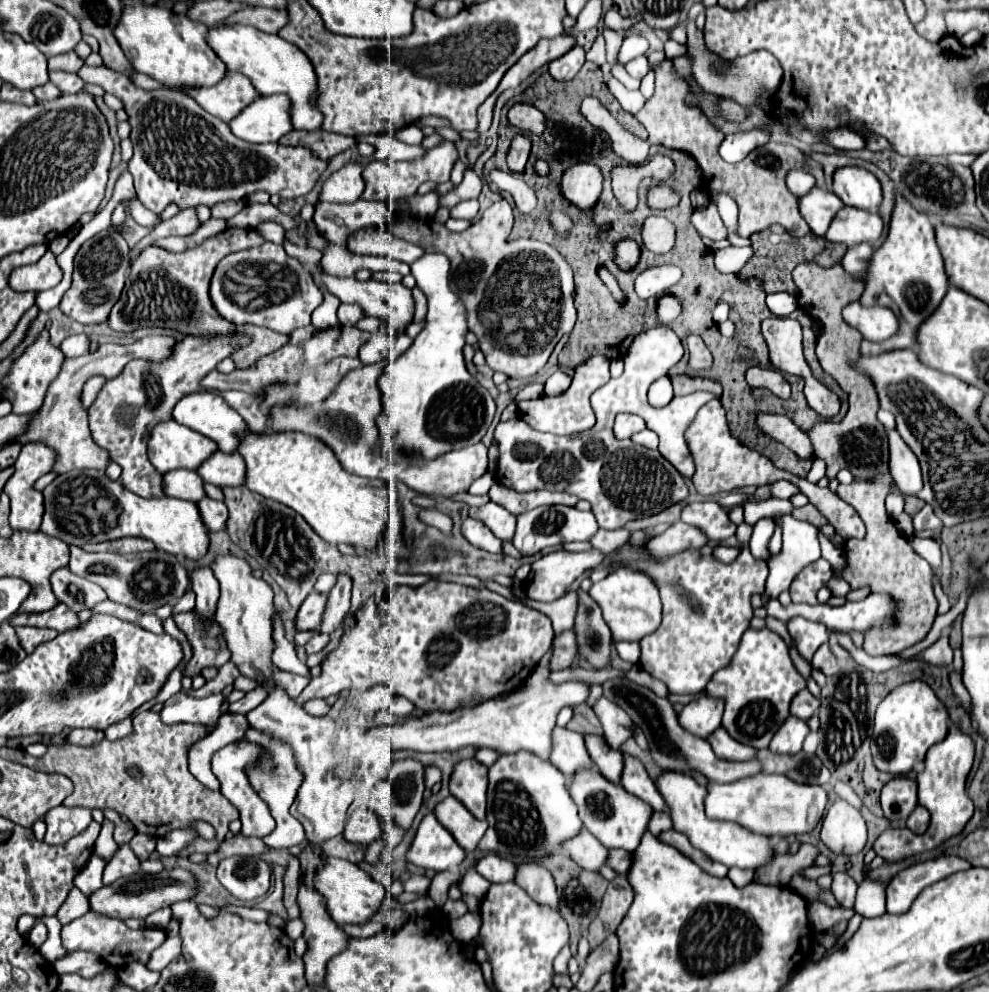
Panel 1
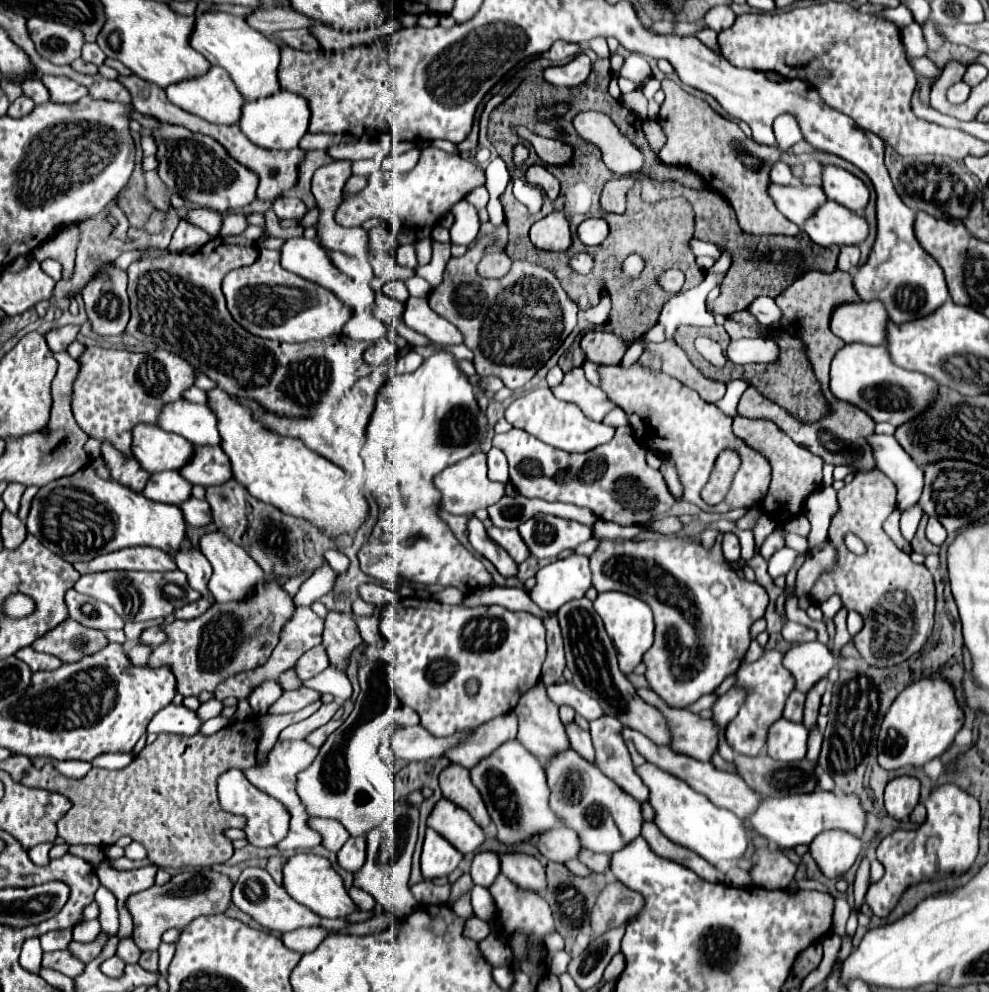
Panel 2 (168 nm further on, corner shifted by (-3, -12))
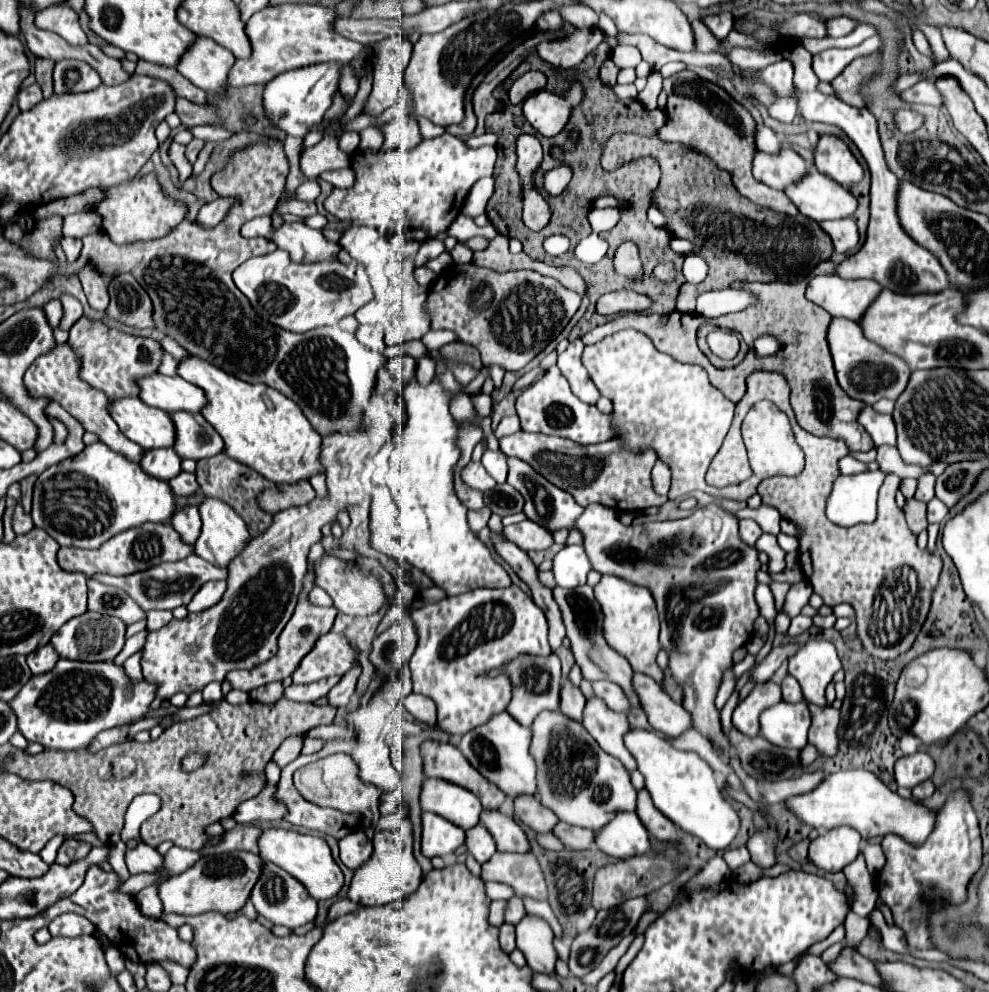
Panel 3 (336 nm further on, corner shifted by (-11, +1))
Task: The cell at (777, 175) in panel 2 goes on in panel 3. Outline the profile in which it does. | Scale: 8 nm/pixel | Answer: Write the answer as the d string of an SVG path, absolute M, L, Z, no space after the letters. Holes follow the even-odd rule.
M764 124L758 126L756 138L758 138L758 148L760 148L762 152L780 152L780 148L782 148L776 132L770 130L770 128L764 126Z

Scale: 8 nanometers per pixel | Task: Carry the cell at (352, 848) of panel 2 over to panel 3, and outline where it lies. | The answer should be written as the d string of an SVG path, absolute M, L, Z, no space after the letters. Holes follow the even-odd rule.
M356 830L340 840L340 860L356 870L360 864L364 864L372 854L372 840L362 832Z

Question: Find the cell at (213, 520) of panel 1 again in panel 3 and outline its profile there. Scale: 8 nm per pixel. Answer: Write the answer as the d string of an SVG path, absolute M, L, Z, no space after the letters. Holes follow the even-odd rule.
M180 472L180 476L176 476L172 482L168 482L170 484L170 488L172 488L172 492L176 494L176 496L184 496L184 498L188 498L188 496L192 496L192 494L196 494L198 492L198 482L196 482L196 476L194 474L188 474L188 472Z

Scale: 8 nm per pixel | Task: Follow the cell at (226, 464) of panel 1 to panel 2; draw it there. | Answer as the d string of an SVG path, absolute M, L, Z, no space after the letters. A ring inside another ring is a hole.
M194 445L194 449L196 453L192 455L192 461L188 461L184 469L178 469L186 481L190 481L192 485L210 487L210 485L222 485L232 477L230 461L220 447Z

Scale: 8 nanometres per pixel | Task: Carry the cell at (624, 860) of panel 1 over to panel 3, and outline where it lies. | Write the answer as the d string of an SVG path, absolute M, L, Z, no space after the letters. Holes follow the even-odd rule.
M560 822L556 826L556 832L554 832L568 848L572 850L588 850L594 846L594 840L596 840L596 834L586 830L586 828L576 828L576 826L568 826L564 822Z

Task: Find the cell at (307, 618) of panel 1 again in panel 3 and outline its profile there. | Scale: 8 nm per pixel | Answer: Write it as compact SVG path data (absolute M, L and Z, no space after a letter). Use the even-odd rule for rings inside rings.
M310 550L310 554L308 554L308 576L306 576L304 588L302 588L302 592L300 592L300 596L298 596L296 612L294 612L292 618L288 620L286 628L282 630L280 640L278 640L278 642L282 642L282 648L278 648L278 652L276 652L276 656L272 656L272 660L260 664L260 668L252 668L252 670L232 670L232 672L228 672L226 680L232 684L232 688L244 690L244 692L252 692L252 690L258 688L258 686L264 686L264 684L270 684L270 682L284 680L284 678L292 676L292 672L298 668L300 660L312 650L314 642L316 642L322 634L330 632L330 628L332 628L332 624L334 624L334 618L336 618L336 614L338 614L336 608L334 608L334 606L330 606L330 608L320 608L320 606L314 606L314 604L308 600L310 590L316 586L316 584L314 584L314 568L316 568L316 550Z

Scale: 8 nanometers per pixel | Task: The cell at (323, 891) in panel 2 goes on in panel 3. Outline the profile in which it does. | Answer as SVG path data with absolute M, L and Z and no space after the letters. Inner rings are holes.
M272 828L272 830L262 832L258 844L260 844L262 860L274 862L276 866L284 868L298 882L302 882L306 886L306 890L310 892L310 896L314 896L316 900L334 898L342 890L344 874L342 874L340 866L334 862L332 854L330 854L330 846L326 844L324 838L312 836L312 834L300 834L296 830Z

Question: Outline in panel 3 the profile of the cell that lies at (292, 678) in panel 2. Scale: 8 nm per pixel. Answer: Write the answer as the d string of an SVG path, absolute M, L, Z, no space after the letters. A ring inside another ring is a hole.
M272 682L264 688L256 688L256 692L250 692L250 698L256 702L276 702L282 698L282 692L284 692L282 682Z

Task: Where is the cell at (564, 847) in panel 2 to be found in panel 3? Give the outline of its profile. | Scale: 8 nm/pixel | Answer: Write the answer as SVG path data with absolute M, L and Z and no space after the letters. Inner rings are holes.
M520 796L520 800L514 802L514 810L516 816L538 834L552 834L558 824L556 814L542 806L542 802L534 796Z

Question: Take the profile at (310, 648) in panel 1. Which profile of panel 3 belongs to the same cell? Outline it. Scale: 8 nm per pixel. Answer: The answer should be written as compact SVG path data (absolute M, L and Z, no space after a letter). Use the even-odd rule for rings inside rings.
M328 632L304 656L292 680L294 684L308 684L334 674L342 676L352 664L356 664L356 646L346 636Z

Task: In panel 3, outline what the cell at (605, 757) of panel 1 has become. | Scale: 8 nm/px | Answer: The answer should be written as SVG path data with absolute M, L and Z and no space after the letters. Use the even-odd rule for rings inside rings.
M564 680L564 692L560 692L560 712L576 722L582 722L584 706L586 706L586 698L582 696L580 688Z

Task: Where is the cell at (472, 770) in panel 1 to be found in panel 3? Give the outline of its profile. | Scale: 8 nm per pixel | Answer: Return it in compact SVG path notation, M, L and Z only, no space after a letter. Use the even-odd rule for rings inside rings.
M426 740L422 744L422 756L424 774L428 778L440 778L452 784L460 784L462 788L476 794L486 810L498 810L506 800L506 796L498 788L492 788L492 784L488 784L488 780L484 780L484 776L480 776L480 772L476 772L476 768L468 764L466 756L454 744Z

